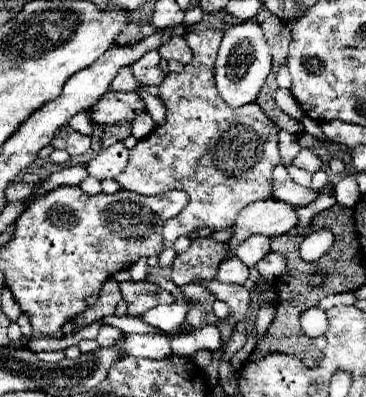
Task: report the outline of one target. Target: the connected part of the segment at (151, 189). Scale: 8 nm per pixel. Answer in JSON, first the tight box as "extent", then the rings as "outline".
{"extent":[115,32,281,248],"outline":[[[193,32],[193,36],[185,36],[189,48],[193,50],[193,60],[183,68],[183,72],[169,72],[159,86],[159,98],[167,108],[167,120],[129,150],[129,162],[115,178],[121,190],[131,190],[143,196],[161,194],[169,190],[183,190],[189,194],[191,202],[183,208],[183,212],[167,220],[163,226],[165,248],[171,248],[179,236],[191,236],[201,228],[211,228],[213,232],[225,230],[229,228],[229,224],[233,224],[241,208],[251,202],[273,198],[271,174],[273,166],[281,160],[277,148],[279,128],[265,116],[265,112],[261,112],[255,102],[245,104],[241,108],[229,108],[221,100],[221,96],[217,96],[213,88],[213,64],[221,36],[223,32]]]}

